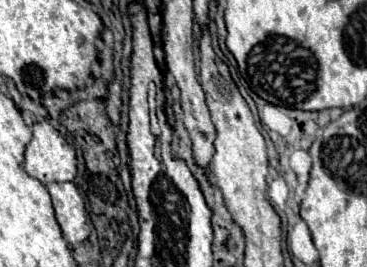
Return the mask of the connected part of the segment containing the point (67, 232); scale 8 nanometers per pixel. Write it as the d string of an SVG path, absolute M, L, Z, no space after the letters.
M73 182L47 184L47 190L53 198L53 208L55 208L57 222L63 230L63 238L71 246L87 240L91 225L85 202L77 186Z

